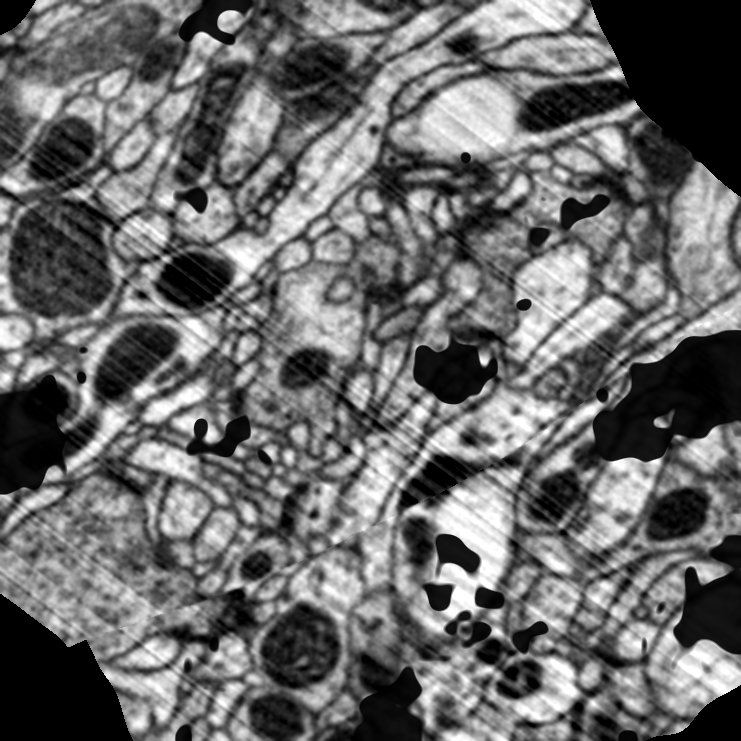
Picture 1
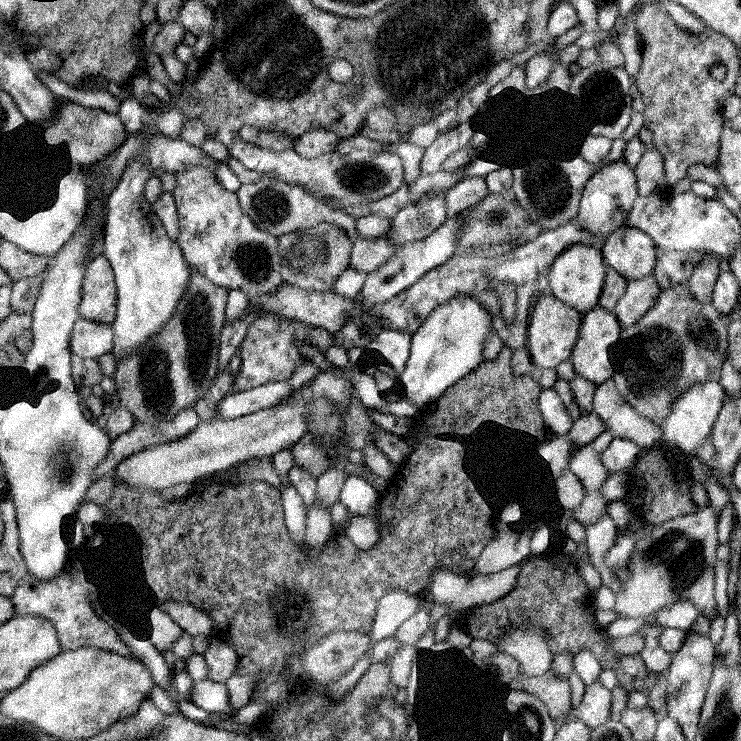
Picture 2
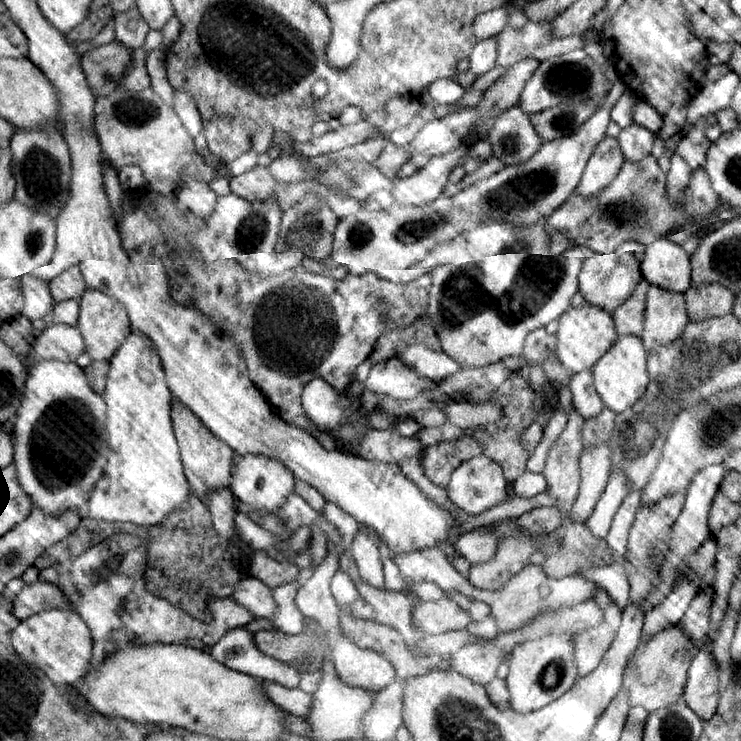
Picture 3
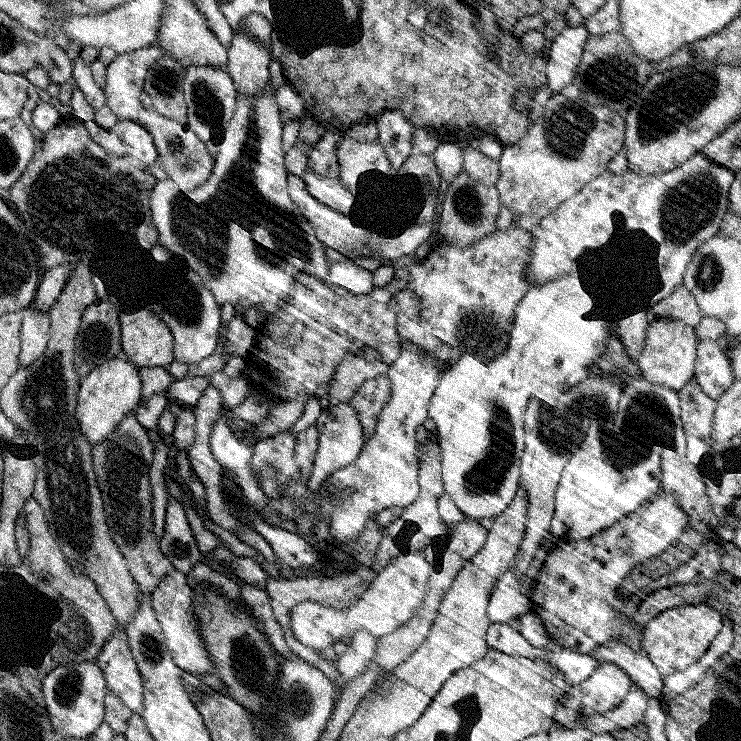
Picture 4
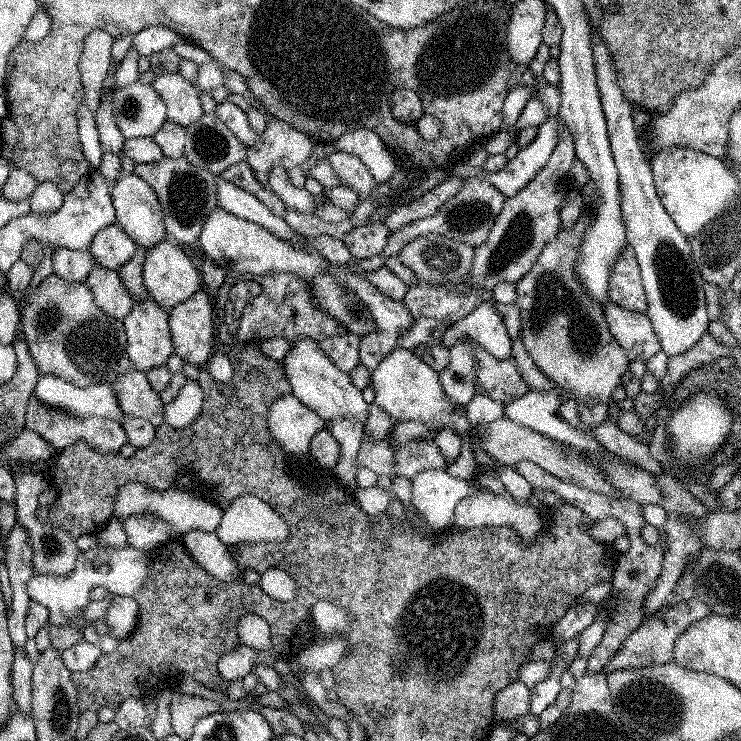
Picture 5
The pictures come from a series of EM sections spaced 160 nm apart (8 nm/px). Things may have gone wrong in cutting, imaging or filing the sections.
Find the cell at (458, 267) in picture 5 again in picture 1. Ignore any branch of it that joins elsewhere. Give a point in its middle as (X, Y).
(210, 540)

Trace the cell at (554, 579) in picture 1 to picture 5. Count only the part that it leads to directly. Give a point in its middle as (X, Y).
(625, 291)

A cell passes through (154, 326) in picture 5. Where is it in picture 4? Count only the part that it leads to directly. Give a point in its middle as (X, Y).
(110, 391)

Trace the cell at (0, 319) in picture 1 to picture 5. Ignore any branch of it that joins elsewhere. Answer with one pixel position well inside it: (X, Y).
(138, 215)

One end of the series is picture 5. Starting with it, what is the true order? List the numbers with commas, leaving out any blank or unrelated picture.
5, 2, 3, 4, 1

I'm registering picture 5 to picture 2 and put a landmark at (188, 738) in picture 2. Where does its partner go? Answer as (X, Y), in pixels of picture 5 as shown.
(552, 738)

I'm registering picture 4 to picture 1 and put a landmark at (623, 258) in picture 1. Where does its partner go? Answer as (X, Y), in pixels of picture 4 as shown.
(421, 649)

